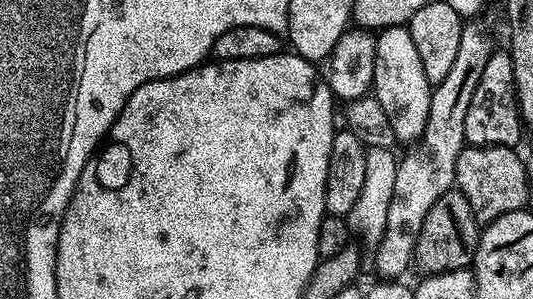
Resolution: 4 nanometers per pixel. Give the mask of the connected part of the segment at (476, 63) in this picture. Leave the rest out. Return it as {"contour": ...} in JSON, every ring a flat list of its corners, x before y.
{"contour":[[463,30,460,50,456,53,452,70,430,92,430,108,424,133,420,142,410,149,412,151,401,156,396,169,392,205,388,205,386,227,380,232,379,239,382,240,374,251,374,267,383,275,383,280,401,280,402,274,411,270,416,241,420,237,424,217,428,217,428,209,432,209,432,205,436,205,436,201,440,201,440,197,444,197,444,193,455,186,456,157,460,157,463,147,467,146,464,117,468,117,472,93,476,93,476,85,480,85,480,73,484,73,484,65,488,65,491,50,492,44,484,32]]}

